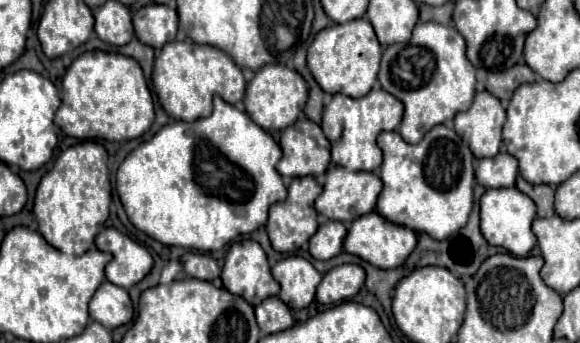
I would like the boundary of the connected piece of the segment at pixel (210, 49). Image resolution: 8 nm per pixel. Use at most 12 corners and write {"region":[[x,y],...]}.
{"region":[[168,42],[152,84],[168,116],[194,122],[218,94],[244,98],[240,68],[214,46]]}

